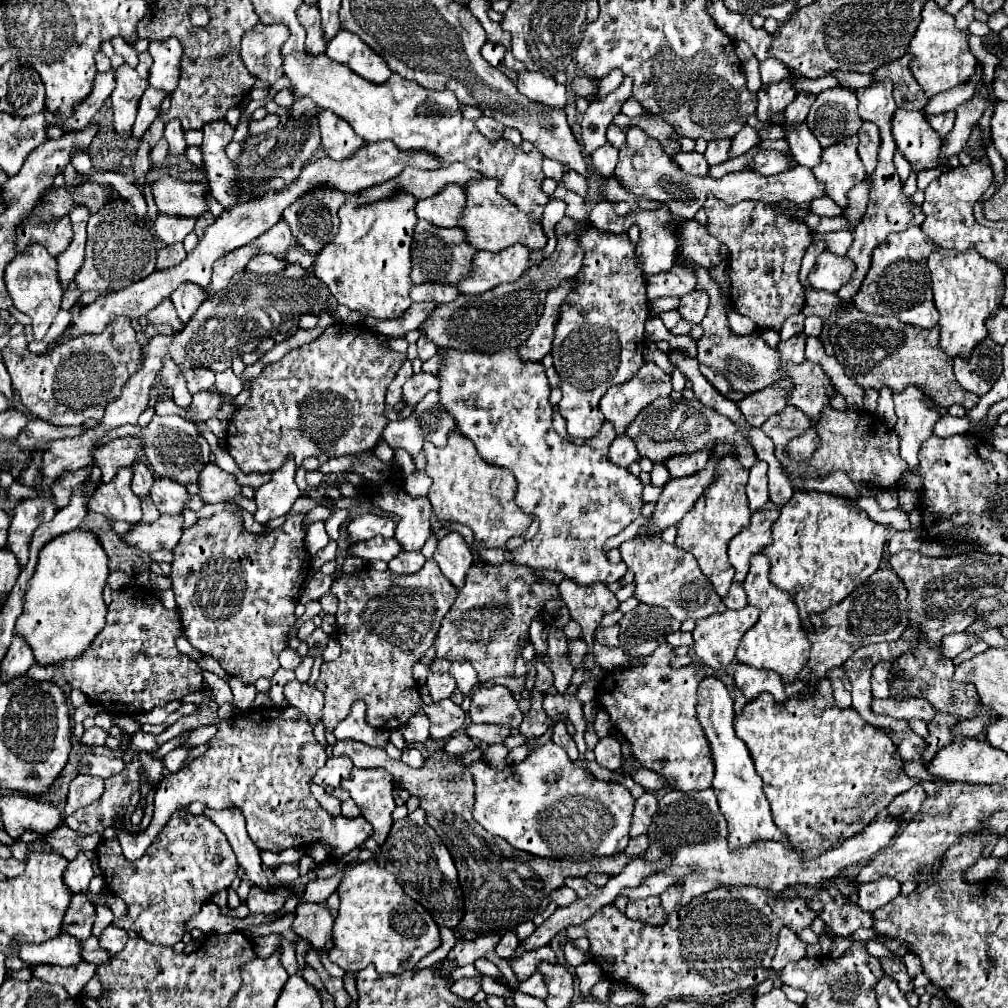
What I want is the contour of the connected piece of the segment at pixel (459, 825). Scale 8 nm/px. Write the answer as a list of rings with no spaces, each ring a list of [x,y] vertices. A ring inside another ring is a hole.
[[[341,740],[341,742],[337,742],[337,746],[333,748],[333,756],[349,756],[357,768],[379,768],[379,766],[381,766],[381,768],[385,768],[385,770],[393,776],[393,780],[395,780],[395,782],[399,782],[399,784],[401,784],[401,788],[403,788],[403,790],[407,790],[411,796],[417,796],[417,798],[421,800],[421,808],[425,810],[427,824],[429,824],[429,826],[437,832],[437,836],[441,838],[441,842],[449,848],[449,852],[451,852],[451,856],[453,856],[453,860],[455,860],[455,866],[457,866],[457,870],[459,870],[459,884],[461,884],[461,888],[463,888],[463,896],[465,896],[465,914],[463,914],[463,920],[461,920],[461,924],[459,924],[457,928],[467,928],[467,930],[493,930],[493,932],[515,930],[519,924],[533,920],[537,914],[541,914],[541,912],[547,908],[547,904],[549,904],[549,894],[551,894],[555,888],[563,886],[563,880],[565,880],[565,878],[569,878],[569,876],[585,876],[587,872],[617,875],[633,858],[643,857],[643,854],[641,854],[641,856],[631,856],[631,854],[627,854],[627,852],[623,851],[618,855],[605,857],[603,860],[579,862],[579,864],[577,864],[577,862],[561,862],[561,860],[547,860],[547,858],[539,858],[539,856],[527,856],[527,852],[515,852],[515,848],[511,848],[505,840],[499,840],[497,836],[491,836],[491,834],[489,834],[489,832],[487,832],[487,830],[485,830],[479,822],[475,822],[475,820],[473,820],[473,816],[471,816],[471,812],[473,812],[473,780],[471,780],[471,772],[469,772],[469,770],[461,764],[459,756],[455,756],[455,754],[447,754],[447,752],[443,752],[443,750],[433,752],[433,754],[431,754],[431,758],[427,758],[427,760],[425,760],[425,766],[423,766],[423,768],[419,768],[419,770],[405,766],[401,760],[393,760],[393,758],[389,758],[389,756],[387,756],[387,752],[385,752],[385,750],[381,750],[381,748],[371,748],[371,746],[363,744],[363,742],[355,742],[355,740]]]

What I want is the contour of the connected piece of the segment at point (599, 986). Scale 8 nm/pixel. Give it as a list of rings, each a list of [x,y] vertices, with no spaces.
[[[602,979],[592,988],[591,995],[601,1002],[607,1002],[610,995],[610,984],[609,980]]]

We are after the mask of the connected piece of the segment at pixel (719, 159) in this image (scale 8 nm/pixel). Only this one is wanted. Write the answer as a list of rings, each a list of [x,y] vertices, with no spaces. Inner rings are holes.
[[[717,140],[717,142],[707,142],[707,150],[705,150],[705,160],[709,166],[715,164],[723,164],[729,156],[729,140]]]

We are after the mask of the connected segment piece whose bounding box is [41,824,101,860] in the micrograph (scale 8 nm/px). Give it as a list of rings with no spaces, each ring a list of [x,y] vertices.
[[[63,824],[57,830],[53,830],[51,834],[41,836],[41,840],[49,842],[53,846],[53,850],[63,854],[67,860],[75,860],[79,852],[95,850],[97,844],[101,842],[101,836],[83,836],[81,832],[75,832]]]

